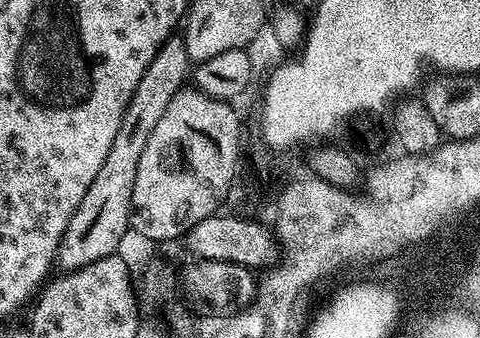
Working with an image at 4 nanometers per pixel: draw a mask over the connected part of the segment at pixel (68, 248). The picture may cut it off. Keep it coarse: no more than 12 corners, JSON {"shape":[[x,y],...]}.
{"shape":[[170,36],[143,72],[57,250],[62,271],[118,253],[135,172],[191,74]]}

